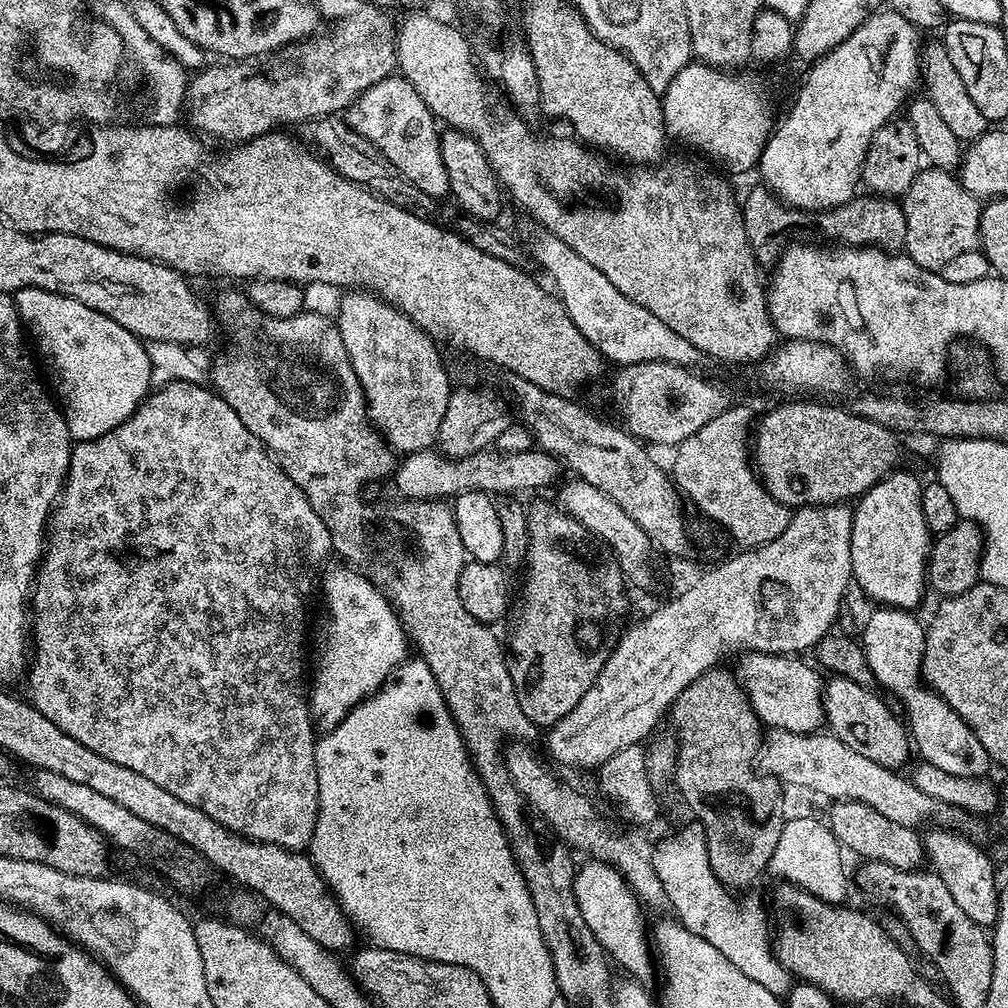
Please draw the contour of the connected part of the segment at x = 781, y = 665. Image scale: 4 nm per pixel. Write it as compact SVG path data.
M744 652L740 658L740 665L734 668L734 672L761 725L803 736L821 731L825 723L825 681L820 680L821 673L811 663L808 665L804 658L796 654L771 656L769 652Z

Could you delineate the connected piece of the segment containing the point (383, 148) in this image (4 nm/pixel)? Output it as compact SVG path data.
M393 74L366 89L349 105L342 120L369 145L373 144L405 176L407 183L418 186L427 196L449 195L448 175L440 153L441 133L436 132L438 121L409 80Z

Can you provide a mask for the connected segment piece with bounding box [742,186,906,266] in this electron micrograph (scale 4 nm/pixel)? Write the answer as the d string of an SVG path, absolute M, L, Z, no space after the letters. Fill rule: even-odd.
M767 187L752 188L748 192L748 197L742 200L742 219L746 238L752 243L752 252L756 255L757 261L761 265L775 265L781 251L780 240L776 236L784 236L787 232L792 232L795 228L808 228L813 224L824 236L829 236L829 241L839 242L844 246L875 246L882 248L886 252L899 253L904 248L906 242L906 214L903 207L895 199L885 198L875 194L857 194L852 200L837 208L828 208L824 212L817 212L815 215L810 212L801 212L798 208L790 208L781 202L774 192L769 192Z

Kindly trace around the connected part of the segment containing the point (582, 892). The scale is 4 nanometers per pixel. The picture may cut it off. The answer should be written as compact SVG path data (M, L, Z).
M589 859L584 863L588 864L581 863L577 867L572 893L578 910L582 912L582 918L586 918L586 926L590 926L594 938L598 938L605 953L615 963L617 960L628 971L625 973L631 979L648 982L652 968L654 972L654 948L650 943L649 925L644 925L645 909L618 869L603 864L600 860Z

